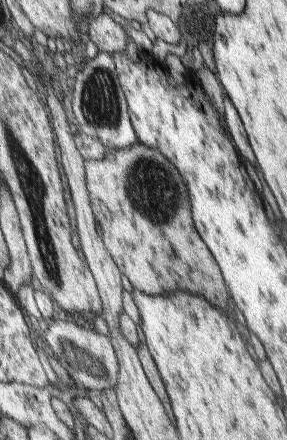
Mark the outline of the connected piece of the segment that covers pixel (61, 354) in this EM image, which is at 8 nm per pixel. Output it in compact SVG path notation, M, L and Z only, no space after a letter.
M64 316L53 317L48 321L47 330L42 337L53 351L55 359L67 371L75 385L81 385L88 391L114 389L117 383L118 363L107 337L85 330Z

